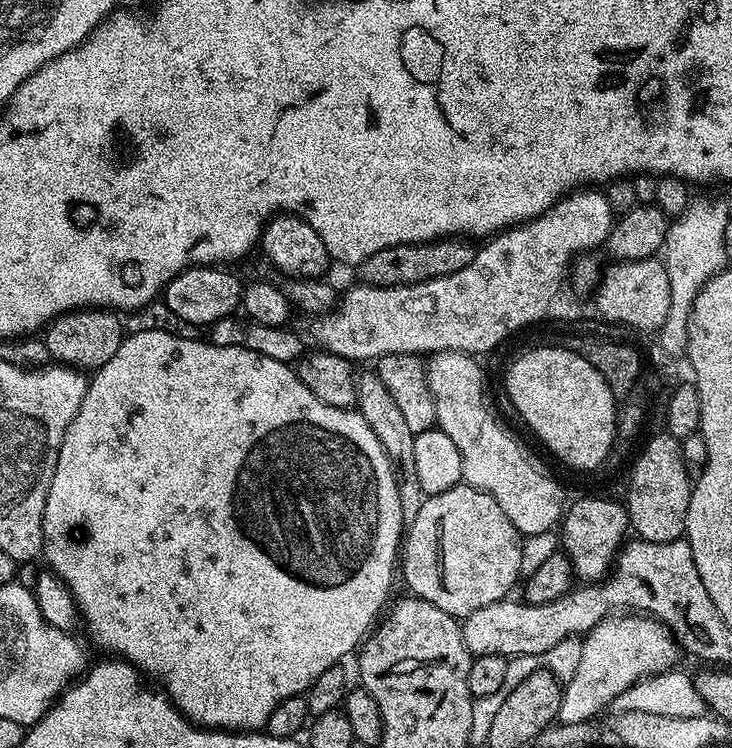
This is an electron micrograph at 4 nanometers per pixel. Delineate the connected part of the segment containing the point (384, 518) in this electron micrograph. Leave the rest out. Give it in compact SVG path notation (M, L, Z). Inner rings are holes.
M144 328L133 336L132 333L125 335L122 346L118 346L118 354L114 354L114 358L110 358L106 366L95 369L91 373L86 398L82 398L82 406L78 406L78 414L74 414L70 426L64 431L58 450L58 462L54 466L54 478L50 482L50 494L46 494L46 510L42 518L44 531L42 556L43 559L48 559L47 567L55 572L56 577L70 590L70 594L76 600L79 619L88 627L89 638L104 651L101 653L127 660L141 673L149 672L150 675L157 676L173 706L193 724L205 730L254 732L267 725L270 714L274 714L274 706L278 706L278 702L286 702L286 698L307 693L312 681L318 678L318 674L322 674L322 670L330 670L330 666L341 663L345 659L343 656L350 655L352 651L355 653L361 647L362 641L373 627L372 622L380 606L385 602L388 591L392 588L392 575L397 575L398 553L402 548L402 533L405 528L406 517L400 505L400 486L396 482L396 471L392 469L392 463L382 442L378 442L374 430L370 430L366 418L362 418L362 414L355 407L339 408L326 406L326 402L318 402L318 398L314 398L314 394L310 394L310 390L300 381L291 363L283 364L264 354L239 346L216 346L204 338L191 340L188 336L175 336L164 328Z

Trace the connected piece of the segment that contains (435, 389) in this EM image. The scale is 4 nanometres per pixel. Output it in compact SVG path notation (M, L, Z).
M434 352L427 361L428 389L434 398L435 427L450 436L461 455L463 483L482 490L502 506L521 537L553 531L565 511L560 484L524 444L519 444L488 409L484 397L484 372L475 355L466 352Z

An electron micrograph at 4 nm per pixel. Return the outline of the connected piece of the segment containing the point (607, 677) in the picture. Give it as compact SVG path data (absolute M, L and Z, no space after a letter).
M613 614L606 617L583 637L580 648L581 657L577 672L563 685L560 694L558 720L562 724L583 724L591 721L595 712L602 711L606 706L608 708L628 687L634 686L648 676L675 669L678 664L676 663L678 645L672 636L672 631L659 620L643 614Z

